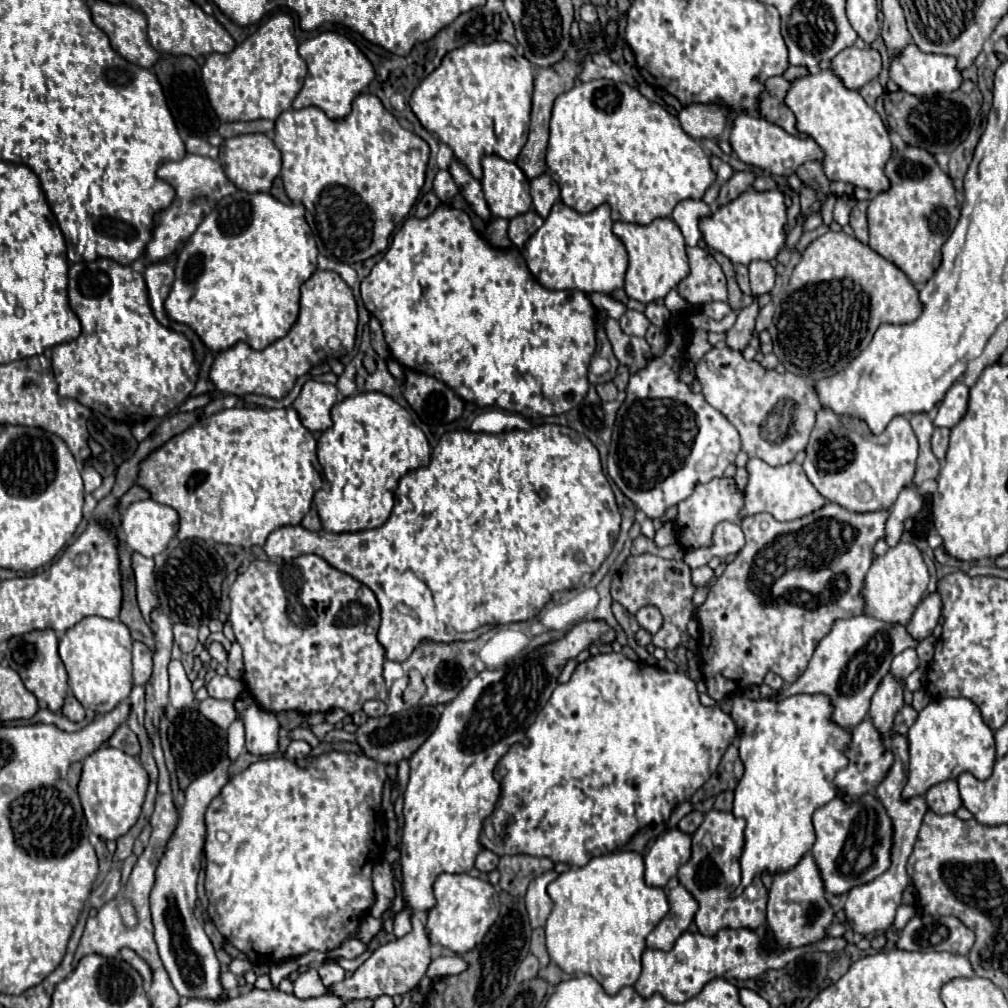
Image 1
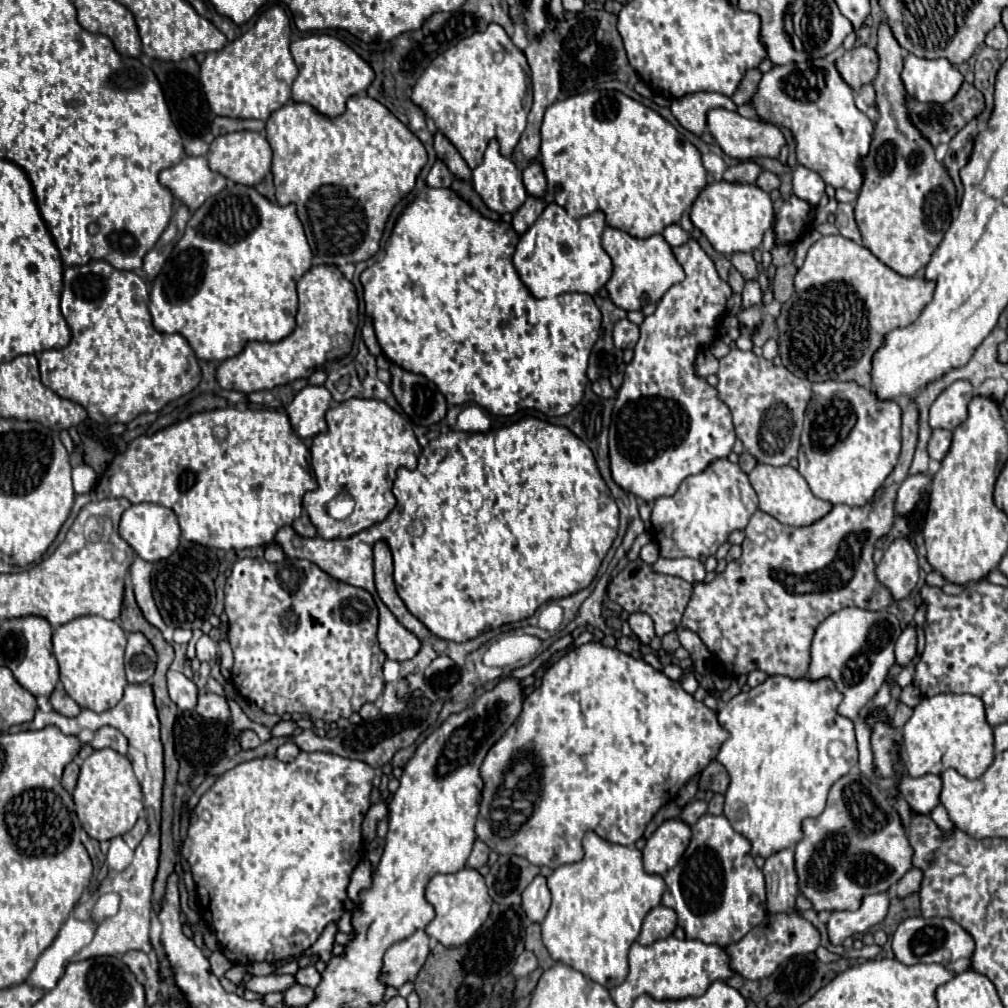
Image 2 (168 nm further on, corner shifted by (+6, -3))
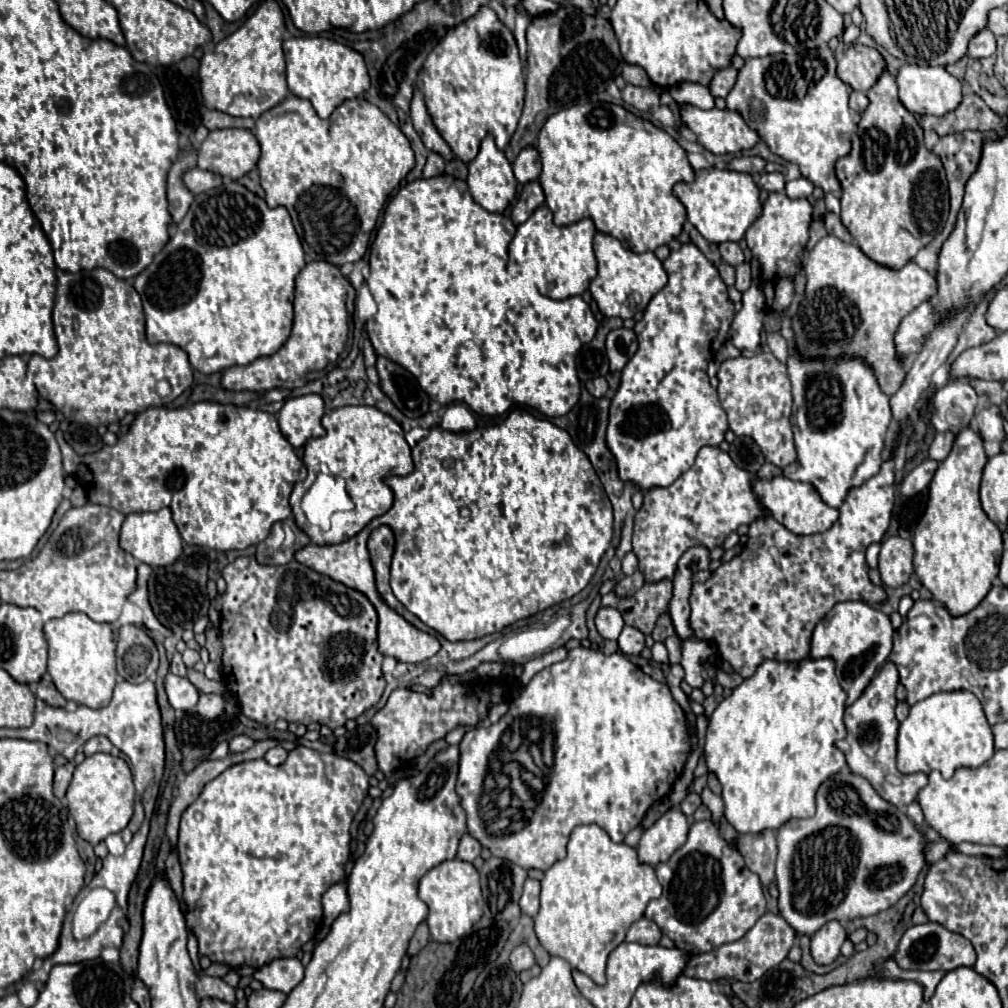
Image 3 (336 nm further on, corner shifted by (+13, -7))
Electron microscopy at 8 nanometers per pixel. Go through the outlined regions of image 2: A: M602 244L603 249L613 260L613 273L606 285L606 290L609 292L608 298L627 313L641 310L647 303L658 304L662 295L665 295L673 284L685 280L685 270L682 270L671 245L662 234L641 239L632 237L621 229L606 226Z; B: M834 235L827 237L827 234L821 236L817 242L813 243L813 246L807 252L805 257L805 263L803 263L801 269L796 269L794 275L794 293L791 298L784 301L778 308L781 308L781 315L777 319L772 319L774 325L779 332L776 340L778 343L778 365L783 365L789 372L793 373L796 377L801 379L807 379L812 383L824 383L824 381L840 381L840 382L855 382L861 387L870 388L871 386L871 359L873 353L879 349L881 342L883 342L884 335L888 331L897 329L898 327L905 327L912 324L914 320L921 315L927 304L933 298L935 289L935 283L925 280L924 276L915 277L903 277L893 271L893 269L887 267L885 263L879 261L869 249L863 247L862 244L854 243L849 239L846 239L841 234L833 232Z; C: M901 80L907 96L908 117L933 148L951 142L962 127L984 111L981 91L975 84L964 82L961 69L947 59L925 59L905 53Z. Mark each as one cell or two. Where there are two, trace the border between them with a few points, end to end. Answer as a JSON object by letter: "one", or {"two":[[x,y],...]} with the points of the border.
{"A":"one","B":"one","C":{"two":[[964,82],[955,94],[945,102],[923,102],[913,97],[907,97]]}}

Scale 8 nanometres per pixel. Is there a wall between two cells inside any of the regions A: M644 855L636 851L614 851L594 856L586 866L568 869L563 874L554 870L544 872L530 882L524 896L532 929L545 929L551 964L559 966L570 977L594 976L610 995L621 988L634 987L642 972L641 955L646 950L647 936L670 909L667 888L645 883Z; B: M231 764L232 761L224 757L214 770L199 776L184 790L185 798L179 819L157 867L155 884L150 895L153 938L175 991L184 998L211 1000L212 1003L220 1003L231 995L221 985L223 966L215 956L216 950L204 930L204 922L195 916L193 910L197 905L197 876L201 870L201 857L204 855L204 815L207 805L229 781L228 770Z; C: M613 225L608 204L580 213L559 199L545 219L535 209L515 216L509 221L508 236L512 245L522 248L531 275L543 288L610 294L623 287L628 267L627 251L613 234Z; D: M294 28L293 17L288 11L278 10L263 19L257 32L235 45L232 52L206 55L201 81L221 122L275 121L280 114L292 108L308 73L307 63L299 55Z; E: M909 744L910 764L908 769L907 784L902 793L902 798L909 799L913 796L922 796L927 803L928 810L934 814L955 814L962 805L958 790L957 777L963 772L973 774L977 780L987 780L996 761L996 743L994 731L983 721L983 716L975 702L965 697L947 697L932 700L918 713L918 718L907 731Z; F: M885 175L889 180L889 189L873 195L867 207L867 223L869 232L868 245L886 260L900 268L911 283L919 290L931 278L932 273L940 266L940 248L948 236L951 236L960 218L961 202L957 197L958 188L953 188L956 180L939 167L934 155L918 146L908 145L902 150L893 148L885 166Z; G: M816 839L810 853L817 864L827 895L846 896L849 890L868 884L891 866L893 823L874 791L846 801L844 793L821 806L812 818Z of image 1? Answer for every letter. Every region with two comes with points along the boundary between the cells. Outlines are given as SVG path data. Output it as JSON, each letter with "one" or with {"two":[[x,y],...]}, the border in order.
{"A":{"two":[[558,875],[546,888],[553,905],[544,926]]},"B":"one","C":{"two":[[544,219],[523,244],[523,248]]},"D":"one","E":{"two":[[955,780],[944,779],[939,781],[932,785],[924,795]]},"F":"one","G":"one"}

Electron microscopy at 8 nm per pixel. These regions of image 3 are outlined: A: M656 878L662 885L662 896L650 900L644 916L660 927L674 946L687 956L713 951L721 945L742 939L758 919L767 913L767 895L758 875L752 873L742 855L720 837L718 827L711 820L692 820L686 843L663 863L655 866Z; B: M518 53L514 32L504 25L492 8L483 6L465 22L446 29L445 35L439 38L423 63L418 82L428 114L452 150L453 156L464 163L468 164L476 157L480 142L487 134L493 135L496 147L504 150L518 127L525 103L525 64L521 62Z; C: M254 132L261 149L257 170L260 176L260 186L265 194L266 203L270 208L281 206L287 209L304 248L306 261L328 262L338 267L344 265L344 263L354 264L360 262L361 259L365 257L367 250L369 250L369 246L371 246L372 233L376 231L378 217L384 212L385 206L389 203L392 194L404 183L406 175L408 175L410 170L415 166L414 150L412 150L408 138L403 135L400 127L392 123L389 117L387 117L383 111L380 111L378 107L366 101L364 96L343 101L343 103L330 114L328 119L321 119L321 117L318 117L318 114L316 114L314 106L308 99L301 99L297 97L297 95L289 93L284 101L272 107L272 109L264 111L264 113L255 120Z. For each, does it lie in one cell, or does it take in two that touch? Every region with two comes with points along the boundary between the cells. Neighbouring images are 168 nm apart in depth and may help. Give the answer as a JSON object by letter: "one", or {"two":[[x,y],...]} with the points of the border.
{"A":"one","B":"one","C":"one"}

